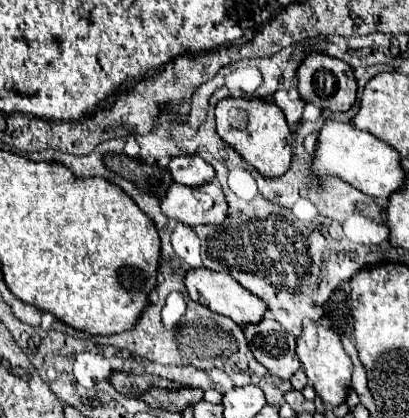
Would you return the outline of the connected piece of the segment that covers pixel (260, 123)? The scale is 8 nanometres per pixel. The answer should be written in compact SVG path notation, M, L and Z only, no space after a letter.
M240 97L240 99L222 99L216 105L216 125L220 137L232 145L242 159L256 167L264 177L282 177L290 169L292 161L292 131L286 123L282 109L258 97Z

